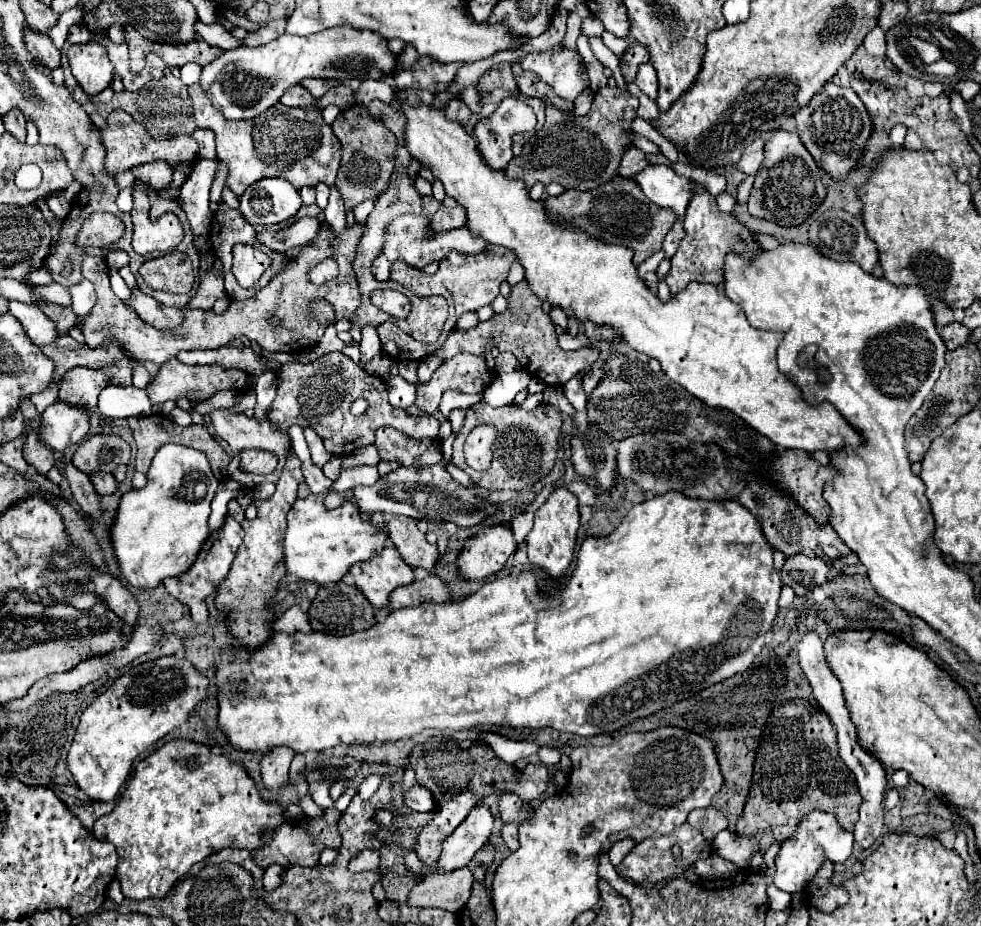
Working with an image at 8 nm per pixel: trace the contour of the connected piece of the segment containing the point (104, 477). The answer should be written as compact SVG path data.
M103 471L91 475L91 481L93 481L93 485L95 485L95 489L97 489L99 495L111 495L119 487L117 481L115 481L115 477L111 473L103 473Z

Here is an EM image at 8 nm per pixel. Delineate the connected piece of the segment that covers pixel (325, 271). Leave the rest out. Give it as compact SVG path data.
M327 259L327 261L321 261L315 269L311 269L311 281L323 283L323 281L329 281L331 277L335 277L335 273L337 273L335 261Z

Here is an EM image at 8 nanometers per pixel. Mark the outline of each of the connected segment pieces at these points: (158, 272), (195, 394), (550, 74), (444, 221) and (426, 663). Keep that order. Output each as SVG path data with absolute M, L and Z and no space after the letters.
M173 251L157 259L145 261L139 273L147 285L169 293L189 293L195 281L191 259L181 251Z
M175 357L169 359L165 365L159 367L159 373L147 387L147 395L151 397L151 403L163 403L177 397L187 397L191 401L207 401L217 391L237 391L247 393L251 389L251 379L243 369L223 369L219 365L183 365Z
M559 47L557 53L531 53L519 63L525 71L539 73L539 77L543 77L543 81L565 101L575 101L575 97L589 85L587 73L579 69L579 55L563 47Z
M445 197L439 211L429 219L429 231L441 233L441 231L459 229L459 227L463 227L463 221L467 221L463 217L463 209L459 209L459 205L455 205L455 201L451 201L451 197Z
M665 493L665 495L657 495L653 499L647 499L639 505L635 505L627 517L621 521L621 525L607 537L607 539L597 539L597 537L587 537L579 549L579 559L577 559L577 565L571 573L571 577L565 581L565 585L559 585L557 587L557 595L555 597L549 597L549 595L543 595L543 589L539 585L539 577L533 573L533 571L521 571L521 573L513 573L513 575L507 575L507 577L501 577L501 579L495 579L495 581L489 581L485 583L477 593L461 599L461 601L451 601L451 603L427 603L427 605L417 605L417 607L411 607L411 609L401 609L401 611L391 611L387 615L387 619L383 623L375 623L371 629L363 631L363 633L351 633L351 637L331 637L331 635L325 635L325 633L293 633L293 635L287 635L287 633L275 633L275 637L271 637L271 641L267 645L263 645L261 649L255 649L255 651L243 651L243 649L235 649L233 655L229 653L221 653L221 657L217 659L217 687L219 687L219 725L221 729L225 731L225 735L229 737L231 745L237 747L237 749L245 749L245 751L255 751L255 753L267 753L267 749L273 749L275 745L287 745L291 747L293 751L297 753L305 753L305 751L321 751L321 749L329 749L329 747L337 747L339 743L387 743L387 741L399 741L403 737L411 739L413 735L425 731L425 729L439 729L439 731L445 731L445 729L451 729L451 731L463 731L463 729L473 729L473 727L481 727L481 725L487 725L487 727L511 727L511 729L545 729L545 727L553 727L557 731L569 731L569 733L575 733L575 735L581 735L581 737L595 737L595 735L601 735L601 733L613 733L625 725L629 725L631 721L635 719L641 719L641 717L647 717L647 715L653 715L665 707L671 707L683 699L689 699L693 697L695 693L723 681L723 679L729 679L737 673L743 673L753 661L755 657L759 655L761 647L765 645L765 635L771 631L773 627L773 621L777 617L777 611L779 611L779 593L781 593L781 575L779 571L773 567L773 547L767 543L763 531L761 531L761 525L759 525L759 519L749 511L745 509L741 503L737 501L703 501L703 499L689 499L689 497L683 497L681 493Z

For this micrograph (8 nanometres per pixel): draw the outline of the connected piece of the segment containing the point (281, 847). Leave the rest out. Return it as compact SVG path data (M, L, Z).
M325 809L325 815L321 819L301 819L301 821L291 821L283 823L279 829L275 829L271 843L265 847L253 851L253 861L259 867L269 867L271 863L279 863L281 867L289 865L301 865L301 867L315 867L319 863L319 853L323 849L337 849L337 819L339 813L337 809Z

